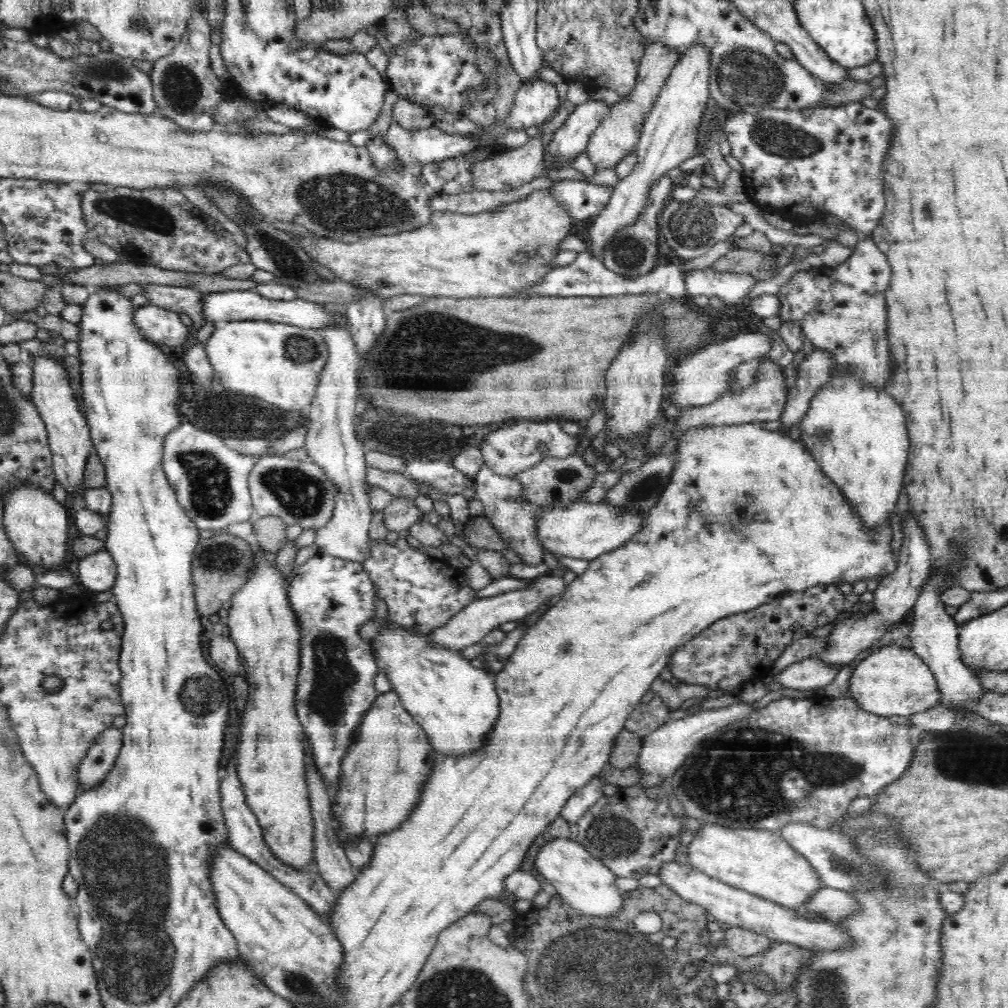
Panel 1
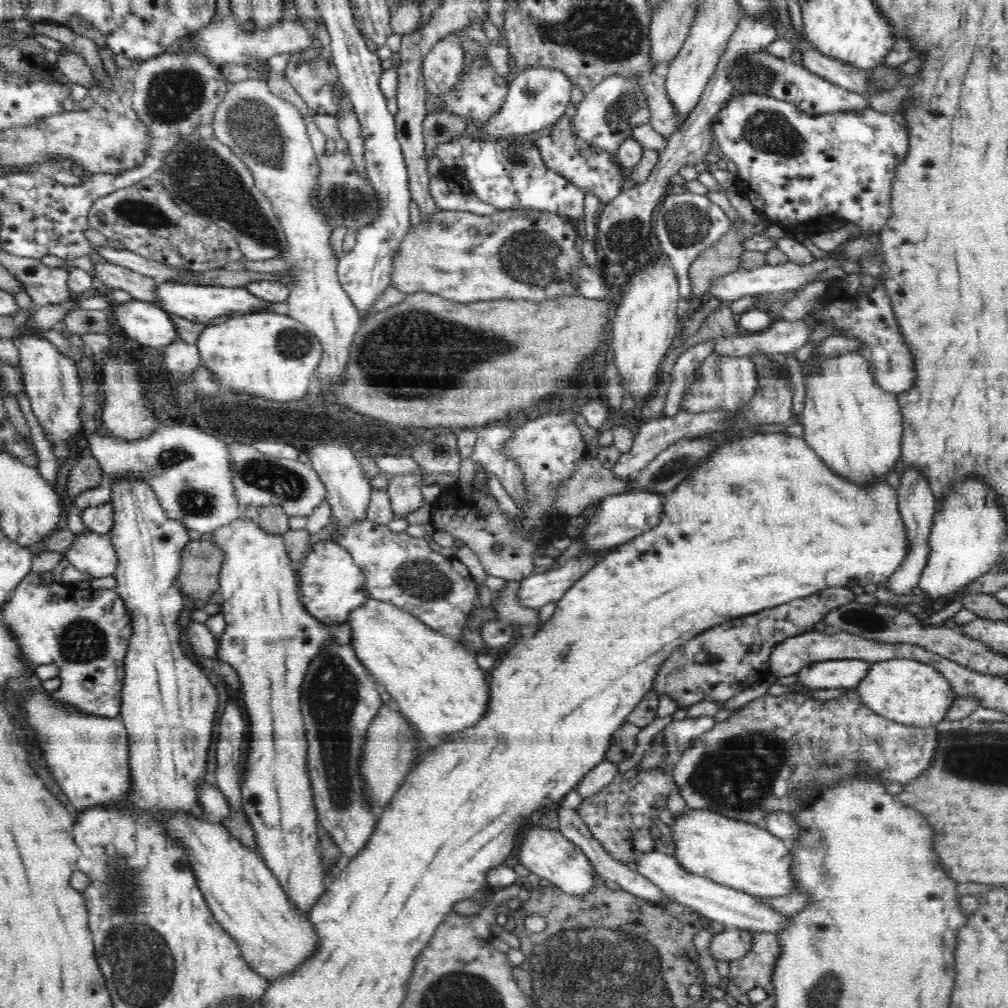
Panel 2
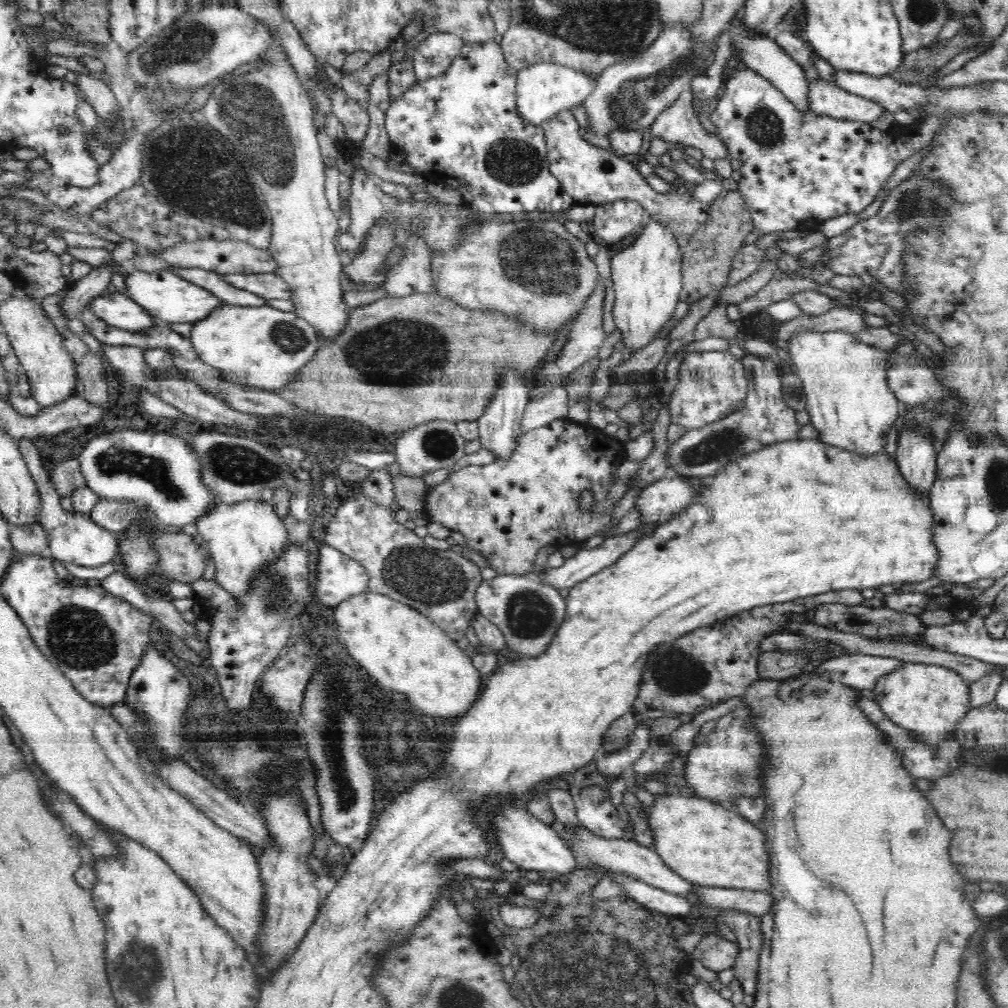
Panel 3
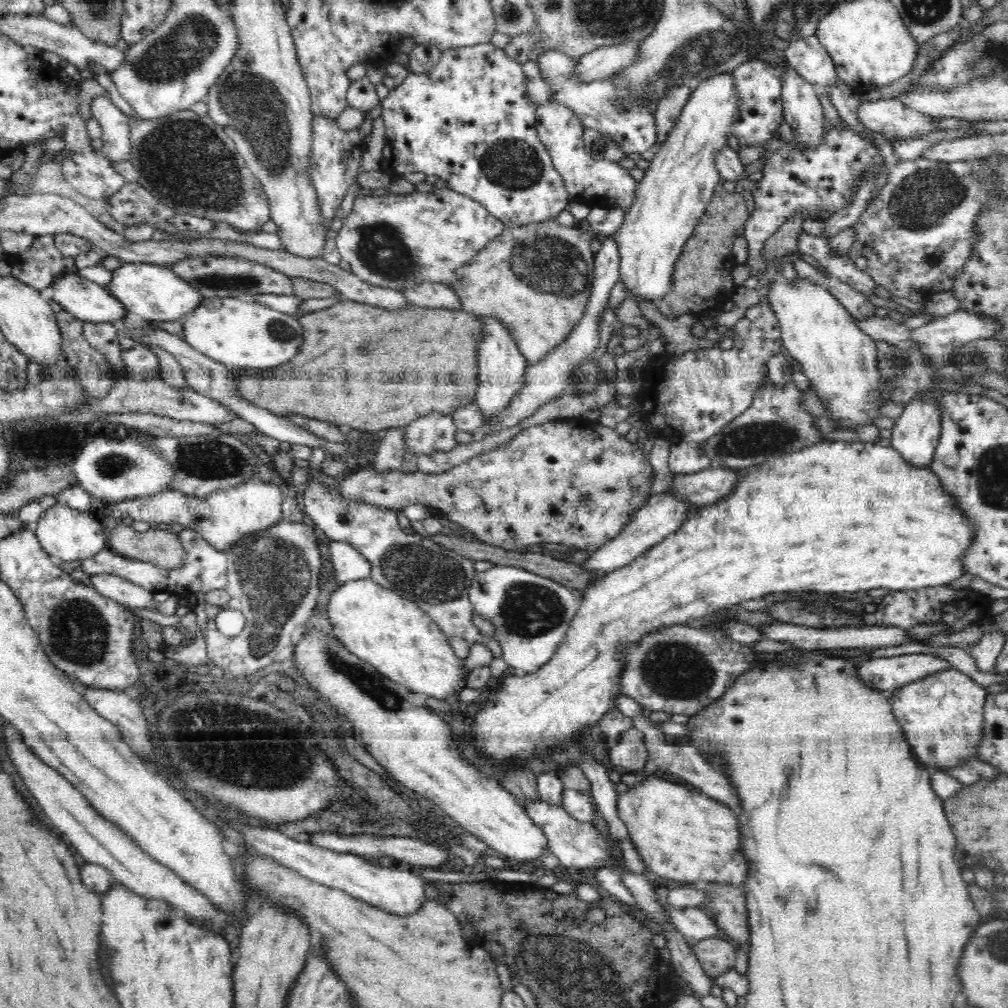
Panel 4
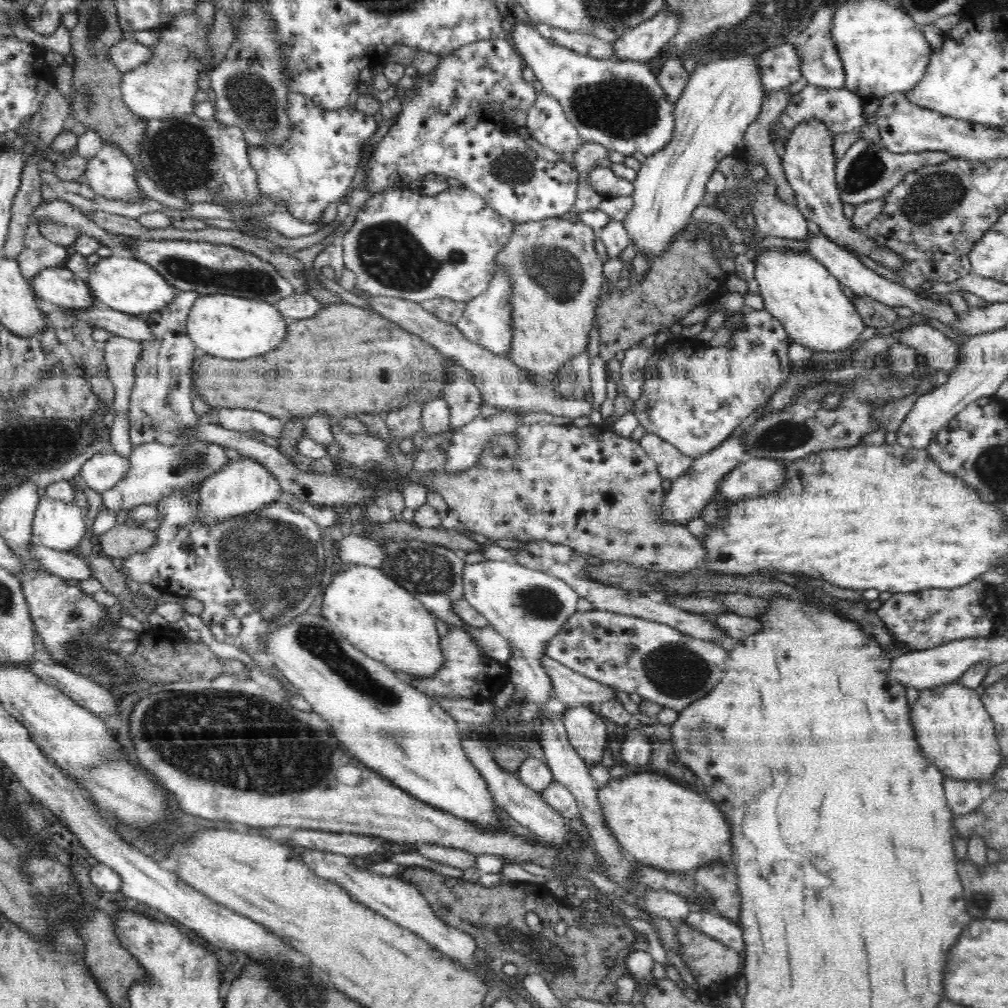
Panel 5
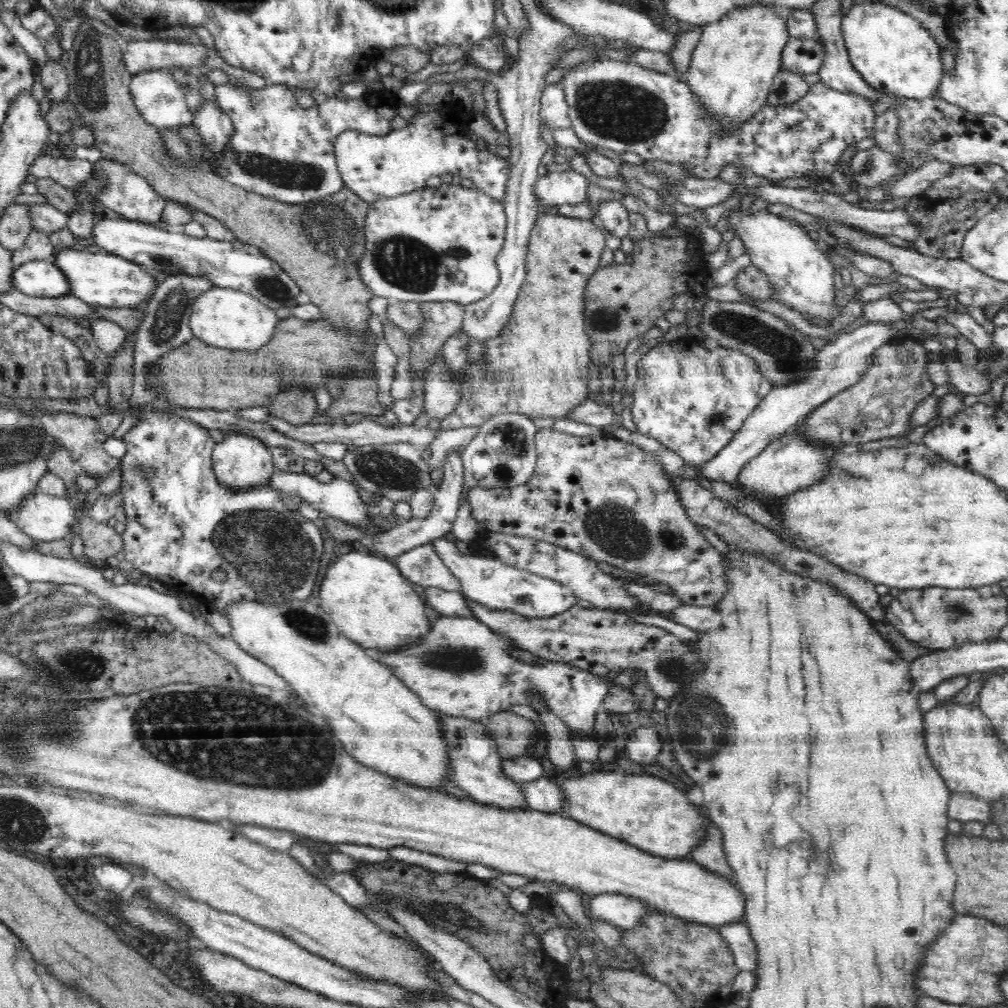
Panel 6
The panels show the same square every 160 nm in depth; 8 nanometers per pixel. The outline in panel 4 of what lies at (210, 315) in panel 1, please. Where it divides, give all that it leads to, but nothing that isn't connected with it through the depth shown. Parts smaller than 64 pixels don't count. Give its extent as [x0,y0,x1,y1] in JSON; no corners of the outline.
[105,263,205,322]

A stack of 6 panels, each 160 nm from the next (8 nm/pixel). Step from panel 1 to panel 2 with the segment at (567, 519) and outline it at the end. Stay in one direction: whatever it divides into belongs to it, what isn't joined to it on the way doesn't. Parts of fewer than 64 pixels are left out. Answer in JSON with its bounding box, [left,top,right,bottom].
[584,492,664,552]

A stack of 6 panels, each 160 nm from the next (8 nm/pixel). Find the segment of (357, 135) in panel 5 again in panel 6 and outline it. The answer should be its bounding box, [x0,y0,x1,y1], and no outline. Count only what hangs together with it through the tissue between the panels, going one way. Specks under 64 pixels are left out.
[215,82,399,205]

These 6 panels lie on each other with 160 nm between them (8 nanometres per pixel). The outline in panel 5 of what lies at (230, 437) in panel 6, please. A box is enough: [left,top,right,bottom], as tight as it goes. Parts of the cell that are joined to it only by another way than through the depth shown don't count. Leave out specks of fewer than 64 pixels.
[198,457,283,525]

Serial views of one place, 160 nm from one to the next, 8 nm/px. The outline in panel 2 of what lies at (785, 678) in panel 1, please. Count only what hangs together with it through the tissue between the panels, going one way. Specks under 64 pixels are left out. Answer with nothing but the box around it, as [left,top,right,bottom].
[796,659,872,690]

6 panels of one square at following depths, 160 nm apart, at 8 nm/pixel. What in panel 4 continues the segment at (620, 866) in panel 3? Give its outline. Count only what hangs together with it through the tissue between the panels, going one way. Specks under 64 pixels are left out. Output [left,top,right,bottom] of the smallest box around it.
[525,801,610,868]

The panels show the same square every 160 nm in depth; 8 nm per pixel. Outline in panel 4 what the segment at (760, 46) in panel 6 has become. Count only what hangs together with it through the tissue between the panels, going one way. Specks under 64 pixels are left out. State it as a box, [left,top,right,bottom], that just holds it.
[615,72,737,301]

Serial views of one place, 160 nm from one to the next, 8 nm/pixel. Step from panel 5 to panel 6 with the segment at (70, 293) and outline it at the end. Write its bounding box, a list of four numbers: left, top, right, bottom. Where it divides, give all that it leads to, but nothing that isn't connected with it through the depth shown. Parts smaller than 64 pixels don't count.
[14,255,70,297]

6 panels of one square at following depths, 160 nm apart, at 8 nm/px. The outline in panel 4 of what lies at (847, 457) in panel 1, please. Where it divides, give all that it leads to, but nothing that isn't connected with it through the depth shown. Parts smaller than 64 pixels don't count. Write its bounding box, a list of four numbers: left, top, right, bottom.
[766,276,884,430]

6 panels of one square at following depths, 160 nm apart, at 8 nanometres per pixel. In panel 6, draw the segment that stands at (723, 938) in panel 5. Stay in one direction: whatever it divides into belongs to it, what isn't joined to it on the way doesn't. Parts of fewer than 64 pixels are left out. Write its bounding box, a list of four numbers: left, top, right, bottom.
[717,923,758,974]

